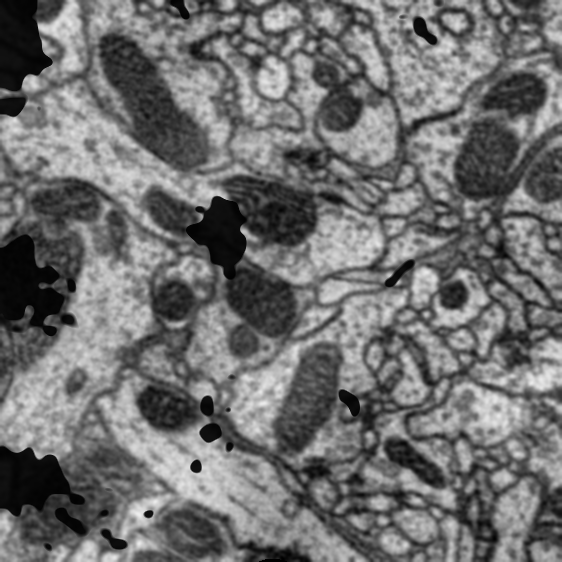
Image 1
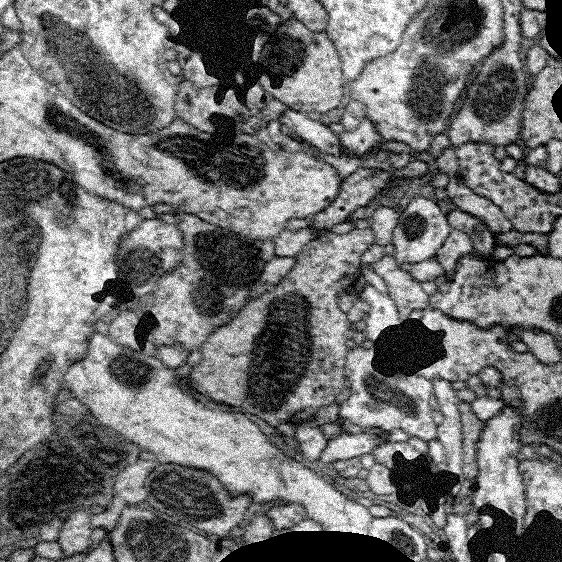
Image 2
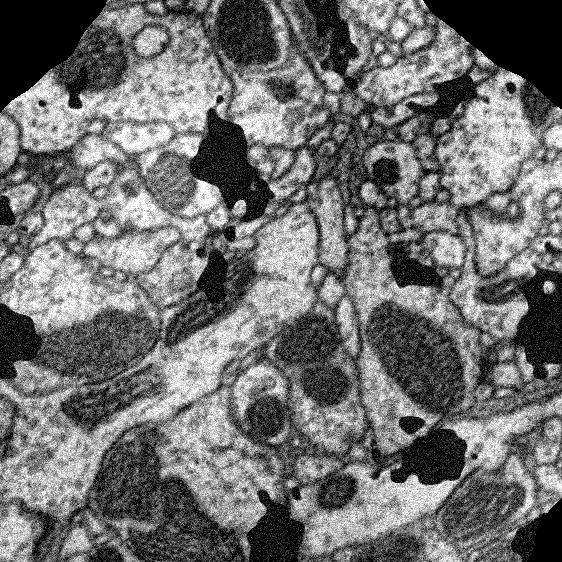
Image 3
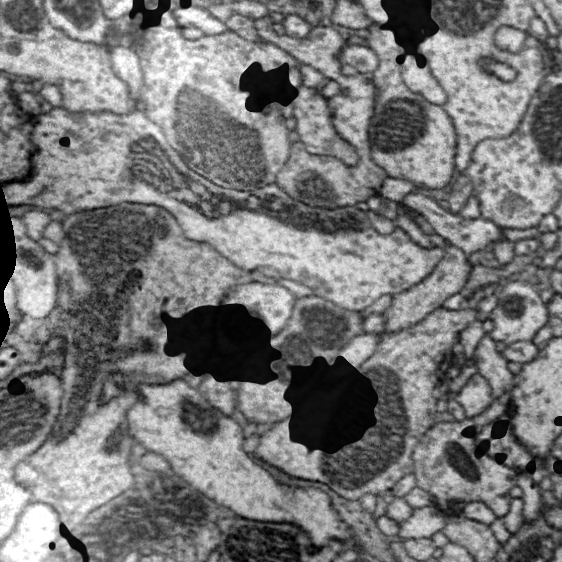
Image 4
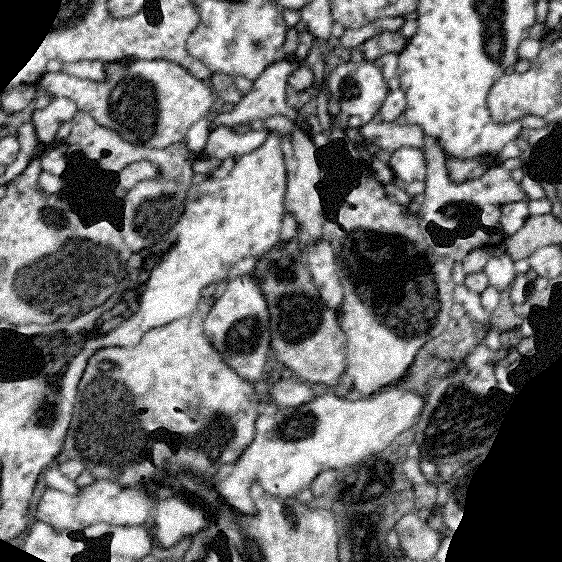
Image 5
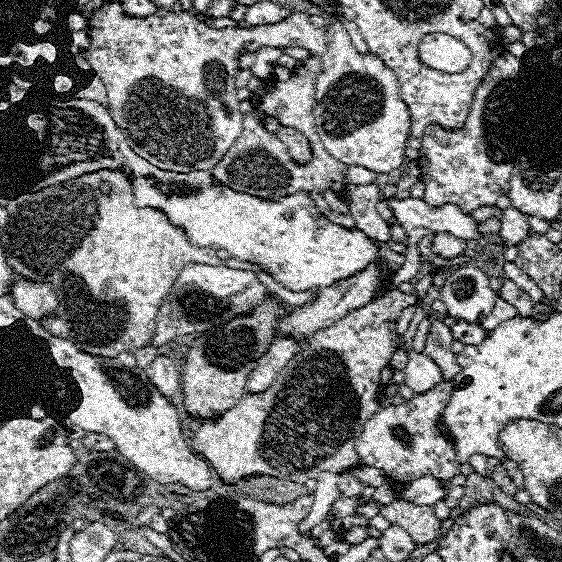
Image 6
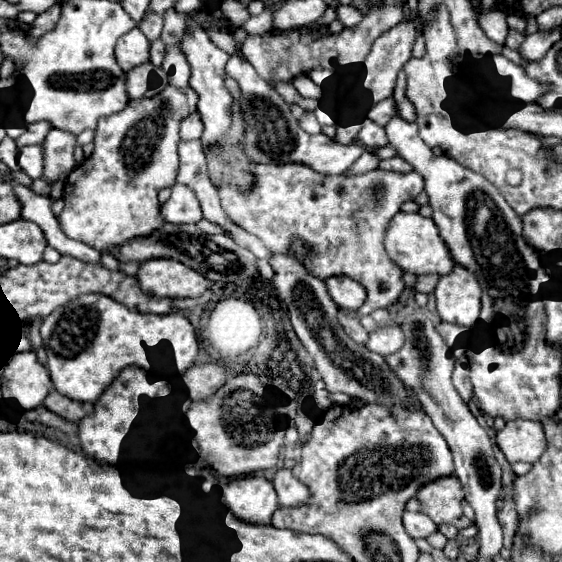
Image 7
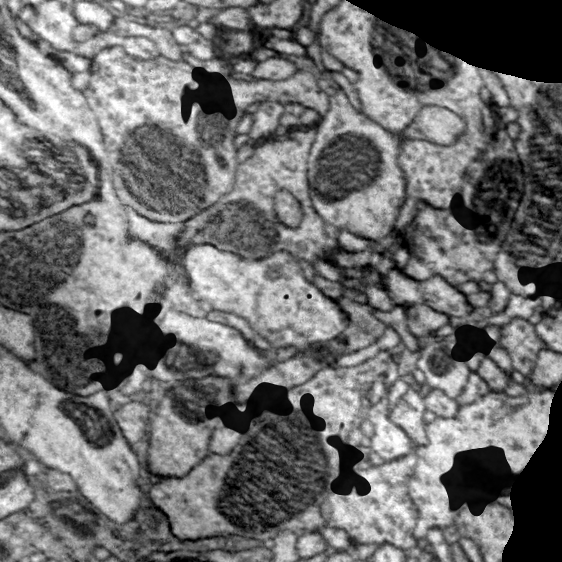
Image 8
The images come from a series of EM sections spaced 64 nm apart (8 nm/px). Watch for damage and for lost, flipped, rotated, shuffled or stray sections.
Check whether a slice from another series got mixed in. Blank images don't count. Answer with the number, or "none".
7

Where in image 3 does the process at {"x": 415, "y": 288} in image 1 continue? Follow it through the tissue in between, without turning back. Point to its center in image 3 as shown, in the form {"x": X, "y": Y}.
{"x": 370, "y": 194}

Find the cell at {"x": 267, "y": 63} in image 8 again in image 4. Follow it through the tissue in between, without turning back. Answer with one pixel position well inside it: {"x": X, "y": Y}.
{"x": 297, "y": 28}

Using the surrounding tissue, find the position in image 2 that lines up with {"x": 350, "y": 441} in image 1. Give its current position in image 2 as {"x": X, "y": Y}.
{"x": 327, "y": 386}

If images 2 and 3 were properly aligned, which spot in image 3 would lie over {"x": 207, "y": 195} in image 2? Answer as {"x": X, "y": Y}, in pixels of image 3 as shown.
{"x": 243, "y": 325}

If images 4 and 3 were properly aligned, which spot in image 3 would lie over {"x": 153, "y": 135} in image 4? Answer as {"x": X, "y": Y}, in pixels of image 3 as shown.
{"x": 60, "y": 397}

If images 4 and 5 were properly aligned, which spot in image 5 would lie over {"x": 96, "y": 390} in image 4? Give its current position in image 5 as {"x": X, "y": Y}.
{"x": 231, "y": 501}

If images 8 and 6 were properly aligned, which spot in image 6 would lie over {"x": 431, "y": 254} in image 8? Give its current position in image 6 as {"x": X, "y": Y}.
{"x": 446, "y": 182}

